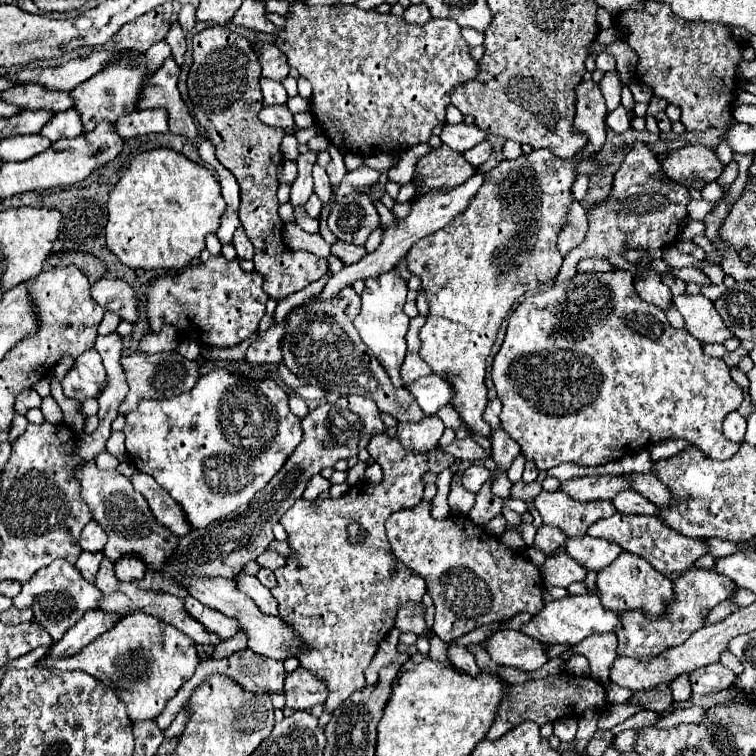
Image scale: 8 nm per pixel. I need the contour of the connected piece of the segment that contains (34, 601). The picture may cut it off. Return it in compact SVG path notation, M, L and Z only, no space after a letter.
M56 559L52 561L52 565L36 571L36 575L22 585L20 595L14 597L14 605L18 609L30 607L34 611L34 621L42 625L52 635L54 641L60 641L64 633L70 627L74 627L86 611L98 609L98 603L102 599L104 599L102 591L94 583L84 581L84 577L78 573L74 565L70 565L64 559Z

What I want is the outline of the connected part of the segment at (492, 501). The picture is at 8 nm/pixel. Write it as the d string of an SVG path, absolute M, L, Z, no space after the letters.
M492 479L486 481L486 485L476 493L476 503L474 507L470 509L468 517L472 517L472 521L476 521L478 525L486 525L490 519L502 515L502 509L504 509L504 499L502 497L496 497L492 493Z

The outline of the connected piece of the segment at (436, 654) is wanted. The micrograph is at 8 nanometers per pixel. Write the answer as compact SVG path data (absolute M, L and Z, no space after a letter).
M432 633L432 639L430 639L430 653L428 653L428 657L430 659L436 659L436 661L440 661L440 663L450 663L448 661L448 645L444 643L444 641L440 641L434 633Z

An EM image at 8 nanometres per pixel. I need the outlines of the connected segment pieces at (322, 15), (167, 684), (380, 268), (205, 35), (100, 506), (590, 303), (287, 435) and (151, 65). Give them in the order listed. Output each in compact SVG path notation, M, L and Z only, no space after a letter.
M292 1L290 3L290 11L286 15L286 25L278 31L276 35L276 45L282 53L286 53L288 57L288 65L298 69L298 73L308 79L312 83L312 117L314 123L318 125L318 129L322 131L322 135L332 141L334 147L338 147L342 153L358 153L362 157L378 153L378 151L392 151L396 149L408 149L416 143L426 143L432 137L432 129L438 123L446 121L446 105L450 103L450 95L454 93L454 89L458 85L466 85L468 81L476 79L480 73L480 63L474 61L470 57L470 47L466 45L466 41L460 35L460 27L456 25L456 21L450 19L430 19L424 25L414 25L408 23L404 17L396 17L392 13L378 13L376 9L360 9L356 5L344 5L344 3L336 3L336 5L304 5L300 1Z
M144 611L124 615L110 631L96 637L78 655L70 659L52 661L48 669L62 671L86 671L96 679L114 687L128 705L128 717L132 721L156 719L156 713L164 709L166 701L172 699L178 689L194 675L200 663L196 643L180 629L164 623L162 619Z
M476 171L470 179L466 179L466 181L464 181L462 185L458 185L456 189L450 189L450 191L432 189L432 191L428 191L424 197L420 197L418 201L414 201L414 203L412 203L412 211L410 211L410 215L408 215L406 219L400 219L394 227L384 229L384 239L382 239L382 243L380 243L380 249L372 251L368 257L360 259L358 263L346 265L342 271L334 273L334 275L328 279L328 283L324 285L324 289L316 295L316 299L320 299L320 301L332 299L332 297L336 297L344 287L352 285L352 283L358 281L358 279L364 279L364 281L366 281L366 279L384 275L384 273L388 273L390 269L394 269L394 267L400 263L400 259L408 253L408 249L410 249L418 239L422 239L422 237L434 233L436 229L448 225L452 219L456 219L460 213L464 213L464 209L470 205L470 201L476 197L478 189L482 187L484 175L486 175L484 171Z
M210 27L198 33L192 41L194 61L188 73L188 95L196 121L206 129L208 139L216 147L218 161L234 173L240 185L240 223L254 243L254 265L264 277L264 291L272 299L284 299L320 279L328 271L328 261L300 251L294 253L282 241L284 223L278 217L278 179L276 171L282 165L280 141L284 129L266 125L258 119L262 109L260 93L260 63L252 47L230 27Z
M86 461L84 467L78 471L78 479L82 483L82 499L90 507L92 517L104 527L108 533L108 543L104 547L104 555L110 557L110 561L116 561L124 553L140 553L144 557L144 563L154 569L160 569L164 563L164 557L176 549L178 537L168 533L168 529L160 527L146 503L146 499L134 491L130 479L120 475L118 471L102 471L94 465L94 461Z
M616 269L610 273L574 275L566 283L552 285L544 293L536 293L536 295L526 297L510 317L510 323L506 329L506 339L504 339L504 343L502 343L502 347L496 353L494 363L492 363L492 381L494 381L494 387L498 391L498 399L504 405L502 413L500 413L502 429L522 447L524 455L534 459L534 463L540 471L546 471L546 469L562 465L562 463L576 463L576 465L584 465L584 467L606 465L606 463L614 461L618 455L626 457L630 453L642 451L648 443L656 445L658 441L674 439L674 437L696 445L706 457L720 459L720 461L730 459L736 453L736 447L740 447L738 443L728 441L722 433L724 417L728 413L736 411L744 399L742 389L732 381L732 377L728 373L728 365L722 359L708 357L702 351L702 343L696 341L686 331L672 329L666 315L660 309L656 309L652 303L646 303L644 299L638 297L632 275L628 271L622 271L622 269Z
M218 367L206 375L200 377L198 385L188 391L188 393L180 393L178 397L172 397L172 399L142 399L138 403L138 409L136 411L130 411L124 415L126 417L126 425L124 425L124 435L126 435L126 451L128 451L128 459L134 463L134 467L142 473L148 473L152 475L160 487L164 487L172 499L176 503L180 503L180 507L184 509L190 525L194 529L200 529L200 527L206 527L208 523L212 521L218 521L222 517L226 517L228 513L248 505L248 501L280 471L280 465L284 465L284 461L288 459L288 455L292 453L292 449L296 449L296 445L300 443L302 439L302 429L300 429L300 419L288 409L288 393L272 379L256 379L256 381L250 381L248 377L242 377L242 375L236 375L234 371L230 371L228 367Z
M162 39L162 41L154 43L146 53L148 53L148 75L152 75L156 71L156 67L160 67L166 57L170 57L170 45Z

